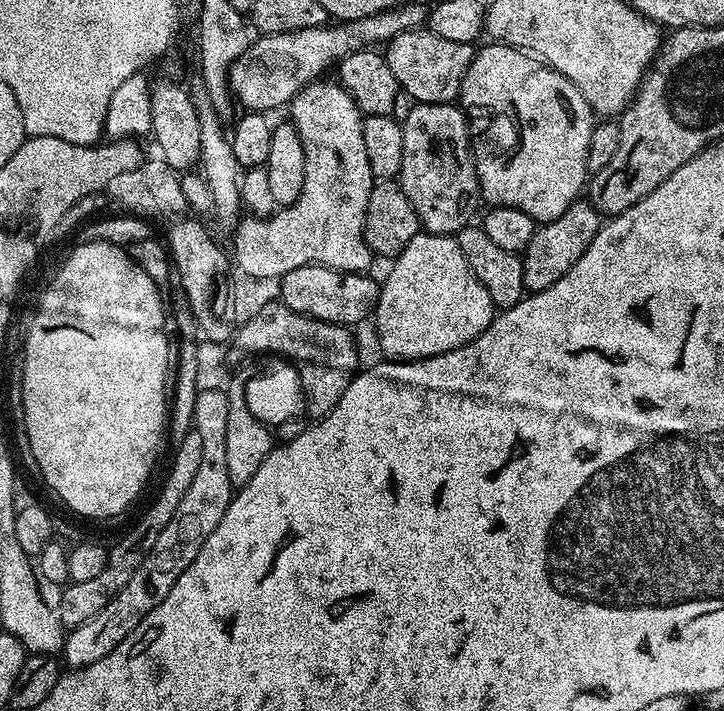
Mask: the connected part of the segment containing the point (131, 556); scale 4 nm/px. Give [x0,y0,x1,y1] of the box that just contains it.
[58,430,202,630]

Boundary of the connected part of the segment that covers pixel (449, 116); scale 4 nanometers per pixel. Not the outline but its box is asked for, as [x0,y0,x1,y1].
[398,103,482,236]

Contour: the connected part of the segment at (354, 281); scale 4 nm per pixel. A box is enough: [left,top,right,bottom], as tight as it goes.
[279,264,381,326]

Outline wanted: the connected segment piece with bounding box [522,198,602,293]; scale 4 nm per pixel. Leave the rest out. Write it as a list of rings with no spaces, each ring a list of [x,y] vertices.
[[[578,198],[568,207],[566,214],[554,218],[548,224],[540,224],[534,238],[530,238],[530,246],[526,246],[526,250],[522,253],[524,262],[522,282],[525,289],[533,293],[554,286],[554,282],[558,282],[558,278],[562,278],[562,274],[566,274],[570,266],[574,266],[574,262],[582,258],[582,254],[586,254],[586,246],[594,242],[601,223],[602,217],[591,203],[587,199]]]

